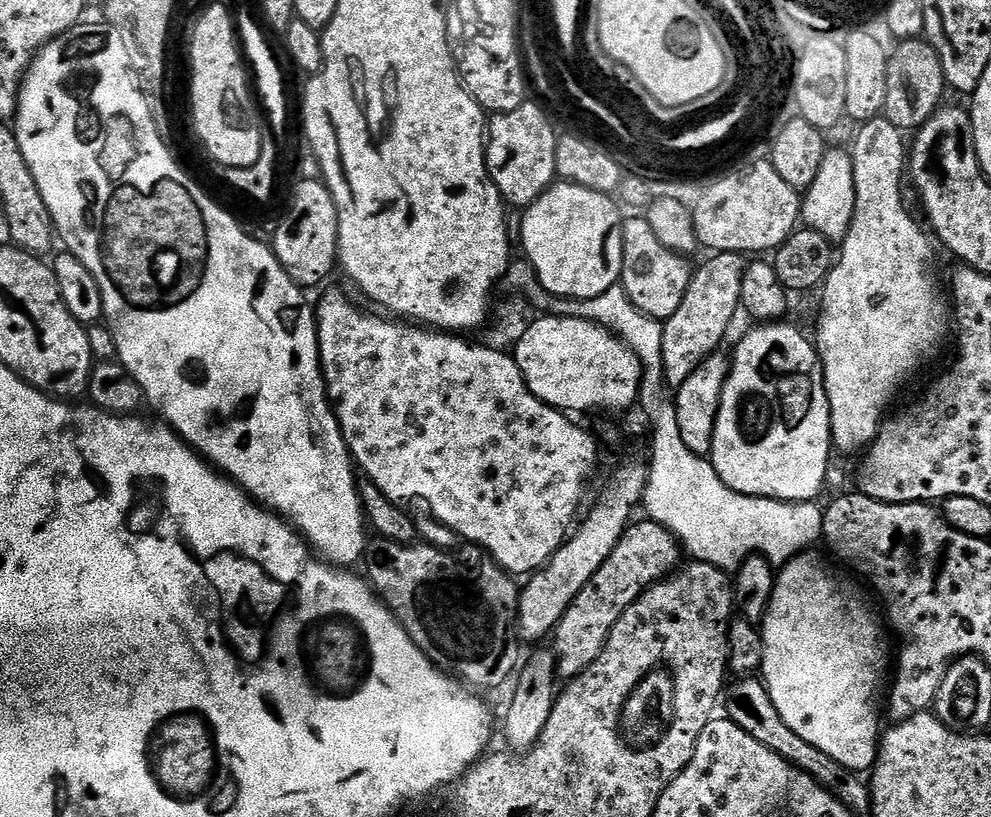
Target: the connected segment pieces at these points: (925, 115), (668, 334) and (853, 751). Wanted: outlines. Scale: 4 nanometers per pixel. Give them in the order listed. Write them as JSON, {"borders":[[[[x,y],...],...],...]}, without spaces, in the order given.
{"borders":[[[[927,39],[901,40],[891,49],[886,70],[886,106],[882,116],[905,134],[915,133],[941,107],[946,93],[944,71]]],[[[717,252],[710,256],[700,268],[693,271],[690,286],[686,286],[686,298],[682,298],[682,306],[670,314],[670,318],[663,321],[662,330],[662,366],[664,367],[664,381],[672,390],[680,388],[706,357],[713,355],[716,348],[724,340],[728,327],[736,320],[736,312],[741,311],[740,299],[742,298],[742,278],[747,266],[747,259],[739,252]]],[[[812,554],[798,555],[779,569],[776,585],[774,586],[774,594],[770,598],[770,606],[768,607],[768,613],[764,615],[760,633],[764,643],[764,657],[760,663],[762,683],[768,689],[778,714],[782,714],[782,722],[786,722],[786,726],[790,726],[790,730],[794,730],[794,734],[798,734],[798,738],[802,738],[802,742],[822,750],[822,754],[830,754],[830,758],[834,758],[834,762],[846,766],[851,772],[864,774],[876,763],[878,745],[882,739],[880,716],[876,713],[876,695],[879,694],[880,687],[883,684],[885,687],[886,677],[890,672],[890,656],[888,660],[888,644],[884,641],[884,628],[880,625],[879,618],[872,613],[872,608],[868,605],[868,600],[864,597],[863,590],[854,581],[847,580],[844,576],[839,576],[826,561],[819,560],[816,556],[808,555]]]]}

